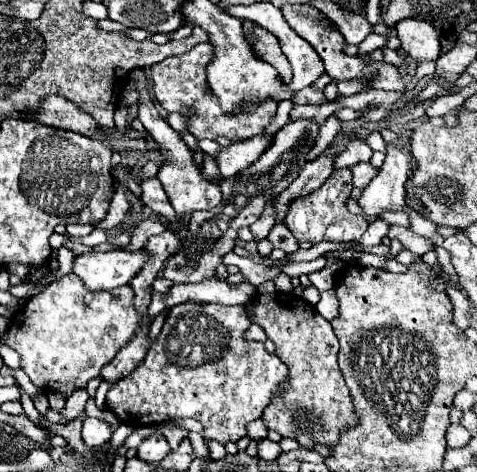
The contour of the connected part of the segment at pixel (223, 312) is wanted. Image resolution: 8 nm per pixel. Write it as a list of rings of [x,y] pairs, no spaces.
[[[220,303],[192,305],[190,313],[178,313],[180,307],[168,311],[166,323],[148,349],[144,363],[126,379],[110,387],[106,395],[106,407],[126,425],[158,425],[174,417],[192,417],[204,425],[204,439],[218,441],[222,445],[238,441],[246,435],[246,425],[262,417],[262,411],[270,403],[272,395],[280,391],[280,383],[288,379],[288,367],[264,349],[264,343],[246,341],[244,331],[250,327],[244,305],[228,307]]]

